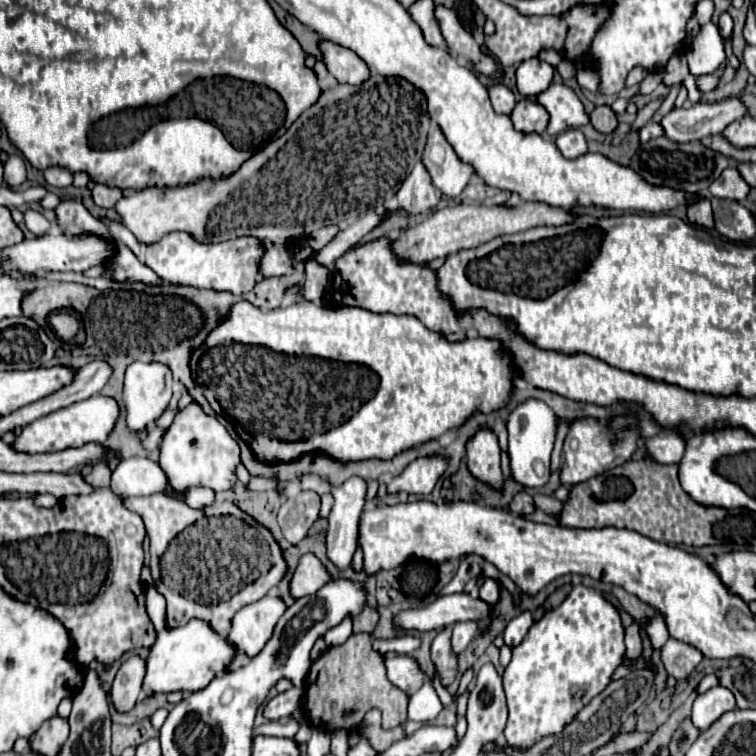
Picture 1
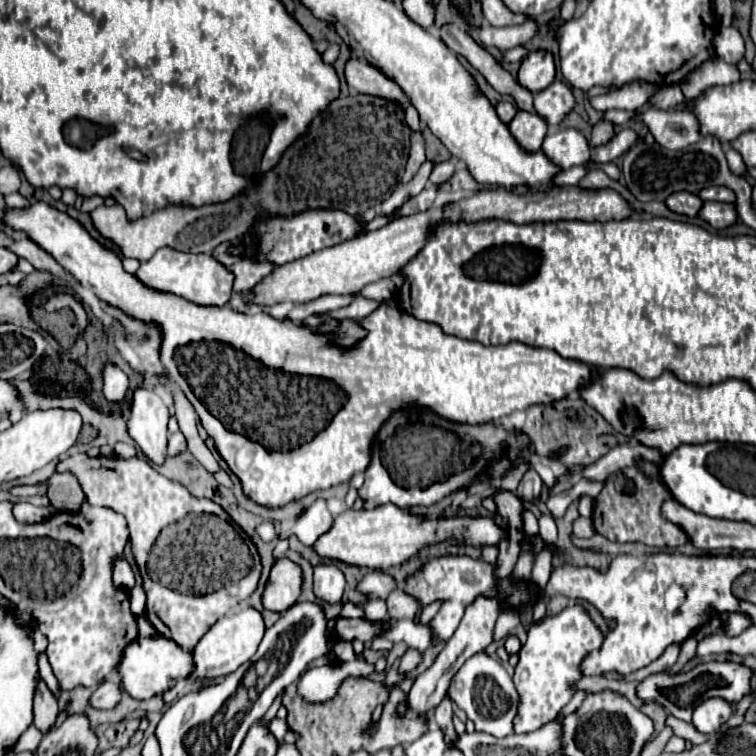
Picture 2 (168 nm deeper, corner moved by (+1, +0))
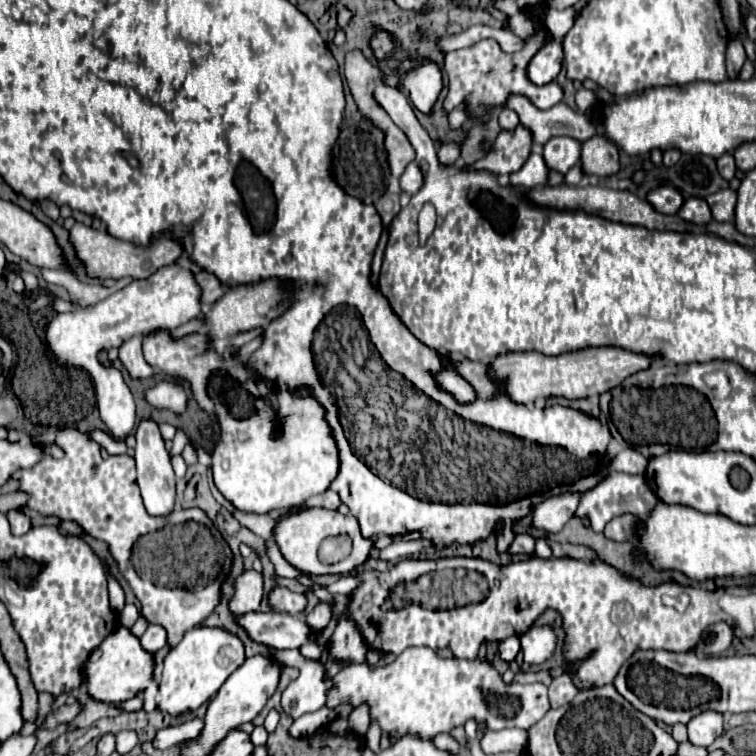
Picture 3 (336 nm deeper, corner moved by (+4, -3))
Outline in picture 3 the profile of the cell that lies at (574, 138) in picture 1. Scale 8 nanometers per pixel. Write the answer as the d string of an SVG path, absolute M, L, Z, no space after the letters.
M570 136L550 138L542 148L542 156L550 170L566 174L580 160L580 142Z

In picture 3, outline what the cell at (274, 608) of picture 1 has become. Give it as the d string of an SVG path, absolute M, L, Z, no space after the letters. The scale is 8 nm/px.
M198 626L184 634L180 644L172 648L164 660L160 678L160 702L158 708L168 714L182 714L200 708L212 698L224 680L246 660L244 642L222 626Z

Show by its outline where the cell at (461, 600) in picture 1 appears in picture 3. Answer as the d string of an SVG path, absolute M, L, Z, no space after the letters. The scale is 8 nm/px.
M250 612L238 616L240 624L246 628L252 640L262 642L270 648L284 650L284 648L300 648L310 642L318 642L322 632L314 632L310 636L310 628L302 616L290 616L280 612Z

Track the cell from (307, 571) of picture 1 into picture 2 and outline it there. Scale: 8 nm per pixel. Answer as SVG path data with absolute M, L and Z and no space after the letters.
M287 557L275 559L261 603L267 611L287 611L301 593L301 569Z

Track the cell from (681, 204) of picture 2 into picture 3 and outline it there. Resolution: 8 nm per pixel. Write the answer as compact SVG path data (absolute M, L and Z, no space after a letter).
M660 186L648 194L648 202L662 214L678 214L678 208L682 208L684 198L676 188Z

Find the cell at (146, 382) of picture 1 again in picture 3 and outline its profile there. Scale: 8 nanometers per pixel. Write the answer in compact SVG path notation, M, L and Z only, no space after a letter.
M144 418L138 422L134 452L136 452L134 458L136 458L136 468L138 468L138 486L140 486L146 510L152 516L170 514L176 508L176 490L174 490L176 478L174 478L174 470L170 464L170 454L164 446L164 438L160 434L160 426L152 418Z

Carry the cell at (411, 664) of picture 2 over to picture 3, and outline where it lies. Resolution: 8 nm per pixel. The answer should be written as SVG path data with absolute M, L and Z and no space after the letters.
M406 648L392 664L370 668L368 664L350 664L340 674L334 676L334 688L328 694L326 706L334 708L342 702L350 702L352 706L358 706L362 702L370 704L370 716L380 722L380 728L384 734L392 736L404 736L414 734L420 738L434 738L440 732L450 732L454 726L466 724L468 720L474 720L478 726L482 724L486 730L498 732L506 728L530 728L530 724L536 724L542 720L542 716L550 710L548 702L548 688L544 684L506 684L502 680L502 674L494 668L494 664L484 658L474 660L462 660L462 658L438 658L434 650L430 648Z

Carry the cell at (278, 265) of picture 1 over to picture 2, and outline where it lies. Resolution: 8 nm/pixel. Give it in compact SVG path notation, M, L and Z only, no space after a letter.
M219 245L211 251L211 257L217 259L219 263L223 263L229 273L233 273L235 281L233 281L233 293L241 295L243 291L249 291L257 281L261 281L261 277L265 277L265 273L269 273L269 269L275 269L275 265L265 265L247 257L231 257L227 255L227 247Z

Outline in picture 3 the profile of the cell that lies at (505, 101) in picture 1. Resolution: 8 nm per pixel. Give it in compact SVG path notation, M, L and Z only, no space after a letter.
M502 108L500 116L498 116L498 122L500 122L500 128L502 128L502 130L514 130L520 120L518 120L518 114L516 114L514 110Z

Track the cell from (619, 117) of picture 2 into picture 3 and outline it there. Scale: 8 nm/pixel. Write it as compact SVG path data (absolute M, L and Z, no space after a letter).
M510 96L506 106L514 110L520 122L532 132L536 144L546 144L552 136L572 136L580 142L588 140L590 136L598 134L598 114L580 114L574 112L564 102L556 104L554 108L540 110L526 100L526 96Z

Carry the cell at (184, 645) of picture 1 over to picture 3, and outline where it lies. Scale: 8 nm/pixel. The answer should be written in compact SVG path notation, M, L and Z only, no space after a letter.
M120 626L114 634L110 634L100 644L100 648L96 648L92 652L90 660L84 666L84 672L86 672L84 686L96 700L120 704L120 702L126 702L126 700L134 698L136 694L144 692L146 686L154 678L154 670L156 670L154 654L146 652L134 634L128 628Z

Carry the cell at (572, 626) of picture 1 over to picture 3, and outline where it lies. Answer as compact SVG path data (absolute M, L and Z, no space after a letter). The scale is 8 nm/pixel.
M532 626L522 636L522 654L526 664L544 664L552 658L558 644L556 632L550 626Z

